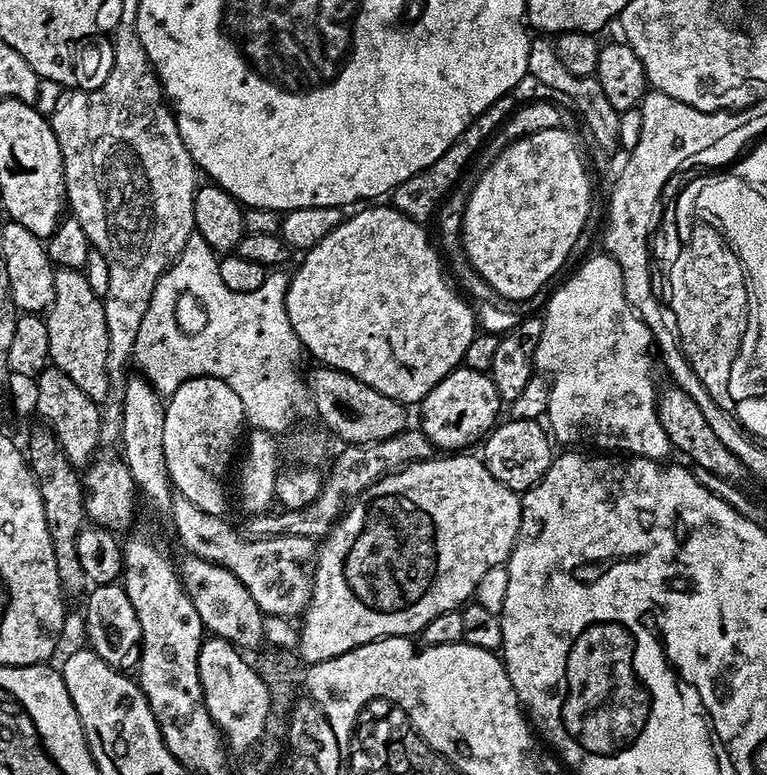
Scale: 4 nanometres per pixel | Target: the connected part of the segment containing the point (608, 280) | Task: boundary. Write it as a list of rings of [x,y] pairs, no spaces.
[[[607,254],[599,255],[582,261],[577,266],[576,273],[549,298],[548,309],[542,312],[544,325],[542,326],[542,338],[537,346],[540,350],[540,362],[535,367],[545,373],[550,372],[552,374],[552,376],[550,375],[551,392],[549,394],[546,420],[553,429],[556,428],[558,430],[566,430],[567,428],[579,429],[583,426],[582,432],[590,432],[592,444],[595,447],[600,447],[597,449],[601,451],[662,460],[666,458],[664,456],[668,452],[671,453],[671,442],[665,431],[662,430],[662,426],[656,428],[656,424],[652,424],[652,412],[656,409],[657,396],[648,396],[648,376],[644,376],[644,356],[640,356],[640,352],[644,352],[644,344],[652,348],[654,341],[646,324],[642,322],[638,313],[632,309],[630,302],[626,302],[626,290],[622,290],[622,266],[618,266],[618,262],[614,262],[612,256]]]

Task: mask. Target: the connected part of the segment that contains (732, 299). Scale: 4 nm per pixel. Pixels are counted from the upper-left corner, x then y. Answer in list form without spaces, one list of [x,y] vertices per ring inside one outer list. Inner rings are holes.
[[[700,222],[681,247],[678,258],[666,273],[672,291],[670,316],[680,344],[680,352],[716,404],[728,405],[730,380],[739,359],[747,288],[740,258],[711,223]]]

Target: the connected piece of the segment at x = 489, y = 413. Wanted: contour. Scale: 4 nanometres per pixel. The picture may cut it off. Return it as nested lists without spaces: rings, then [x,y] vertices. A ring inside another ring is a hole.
[[[456,368],[418,405],[420,428],[425,438],[434,447],[444,448],[440,450],[445,453],[456,454],[471,449],[468,448],[471,444],[479,445],[498,423],[496,415],[502,412],[501,405],[493,406],[488,396],[480,396],[480,388],[472,388],[472,380],[476,380],[476,376],[468,376],[468,368]],[[472,392],[476,392],[476,396],[472,396]]]

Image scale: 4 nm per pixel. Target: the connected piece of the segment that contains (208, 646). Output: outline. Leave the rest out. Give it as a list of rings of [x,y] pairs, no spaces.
[[[207,637],[199,650],[198,670],[207,710],[223,734],[229,751],[236,755],[253,751],[259,745],[265,732],[270,698],[269,688],[259,671],[253,665],[251,667],[232,645],[226,638]]]

